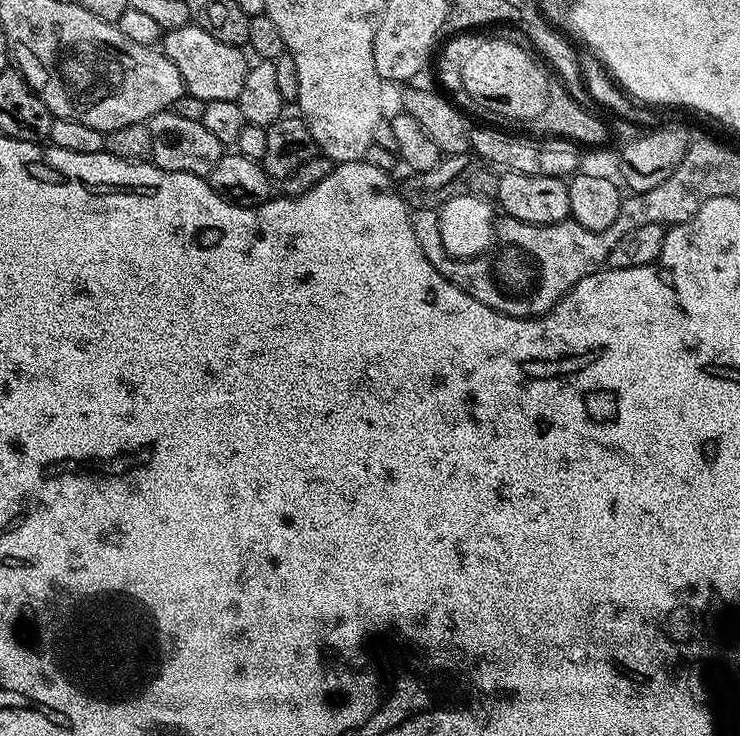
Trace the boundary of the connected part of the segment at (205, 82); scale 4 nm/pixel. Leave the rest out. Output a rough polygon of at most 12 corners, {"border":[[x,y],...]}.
{"border":[[200,25],[164,32],[187,95],[235,100],[250,60]]}

